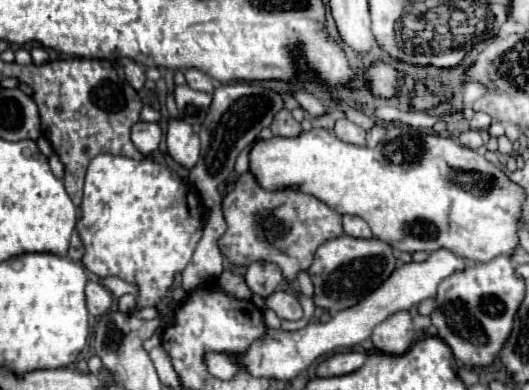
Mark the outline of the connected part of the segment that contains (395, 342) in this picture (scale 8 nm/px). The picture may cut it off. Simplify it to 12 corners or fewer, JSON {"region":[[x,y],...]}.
{"region":[[407,310],[391,314],[371,334],[375,348],[407,352],[415,330]]}

